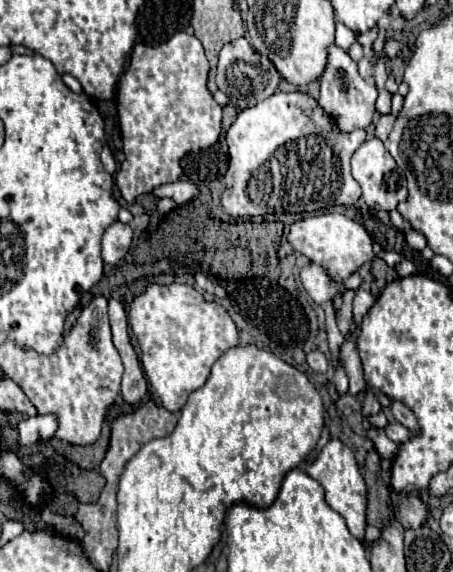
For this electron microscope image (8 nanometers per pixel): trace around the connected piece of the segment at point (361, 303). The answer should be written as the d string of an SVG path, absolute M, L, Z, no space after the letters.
M358 289L358 291L356 291L354 311L352 311L352 323L354 323L354 325L360 325L360 323L362 323L364 315L366 315L368 309L374 305L374 301L376 301L376 299L374 299L368 291L364 291L364 289Z

